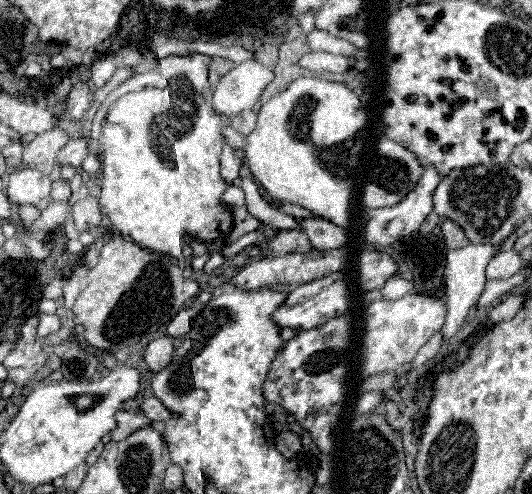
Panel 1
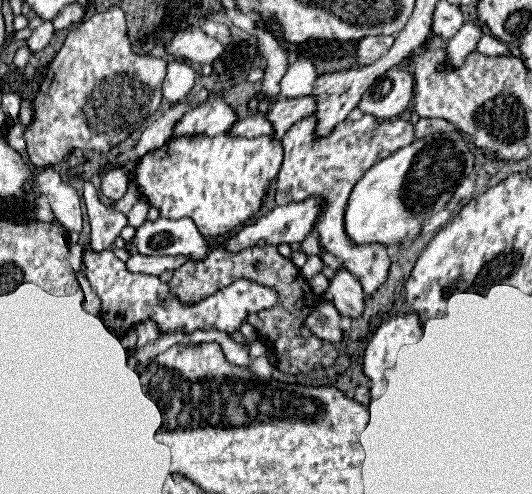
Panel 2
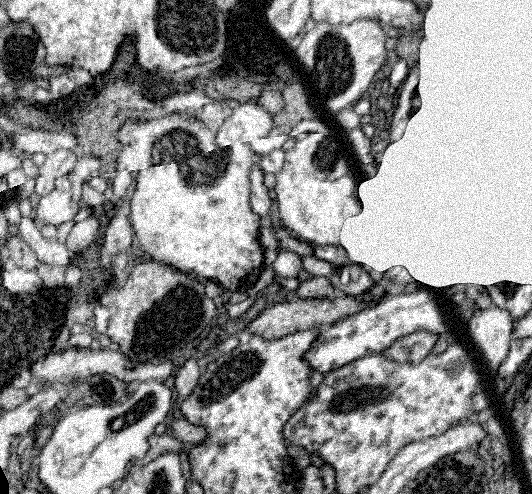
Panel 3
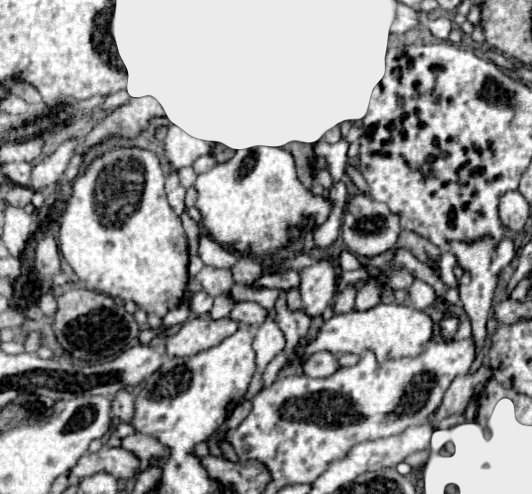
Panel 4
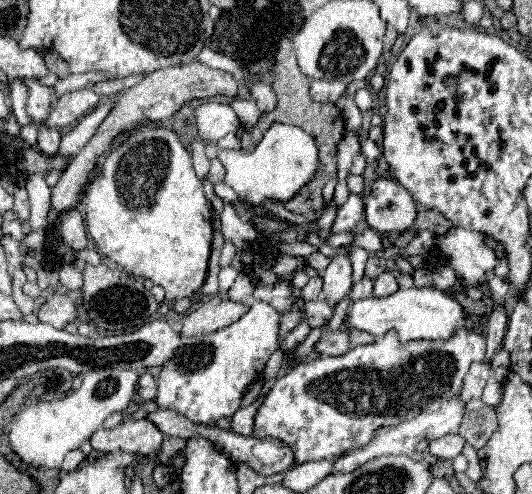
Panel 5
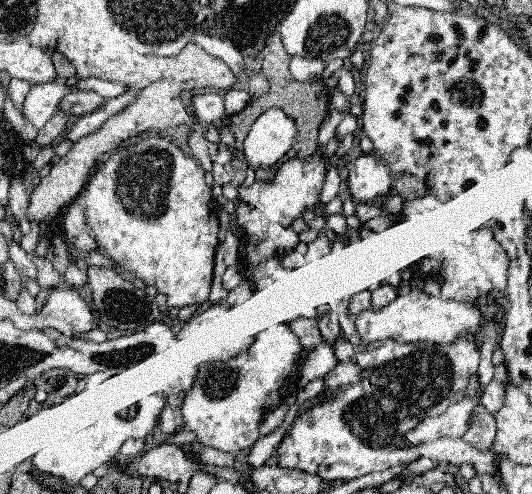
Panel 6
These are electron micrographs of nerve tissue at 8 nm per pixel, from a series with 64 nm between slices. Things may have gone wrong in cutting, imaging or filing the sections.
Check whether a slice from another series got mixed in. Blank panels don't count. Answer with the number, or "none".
2

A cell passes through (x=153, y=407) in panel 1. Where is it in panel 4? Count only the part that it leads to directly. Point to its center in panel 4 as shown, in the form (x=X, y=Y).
(x=146, y=448)

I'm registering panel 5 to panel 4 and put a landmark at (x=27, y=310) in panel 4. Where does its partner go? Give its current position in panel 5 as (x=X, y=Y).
(x=48, y=282)

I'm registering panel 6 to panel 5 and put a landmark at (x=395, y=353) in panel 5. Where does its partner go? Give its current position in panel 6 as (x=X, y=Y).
(x=395, y=357)

